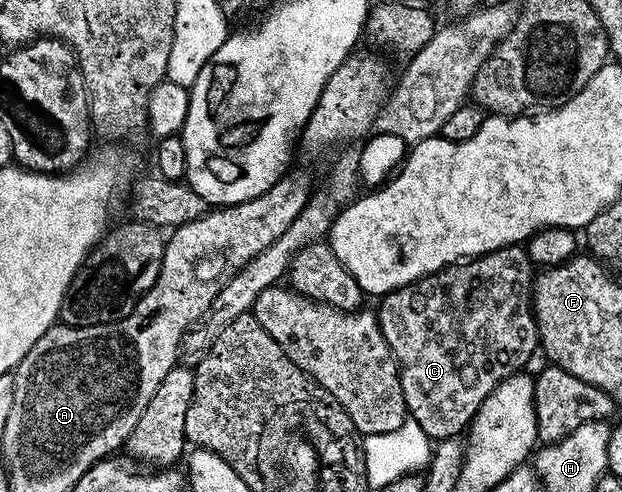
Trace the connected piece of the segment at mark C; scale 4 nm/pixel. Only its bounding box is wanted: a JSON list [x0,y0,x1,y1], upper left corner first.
[380,246,540,440]

